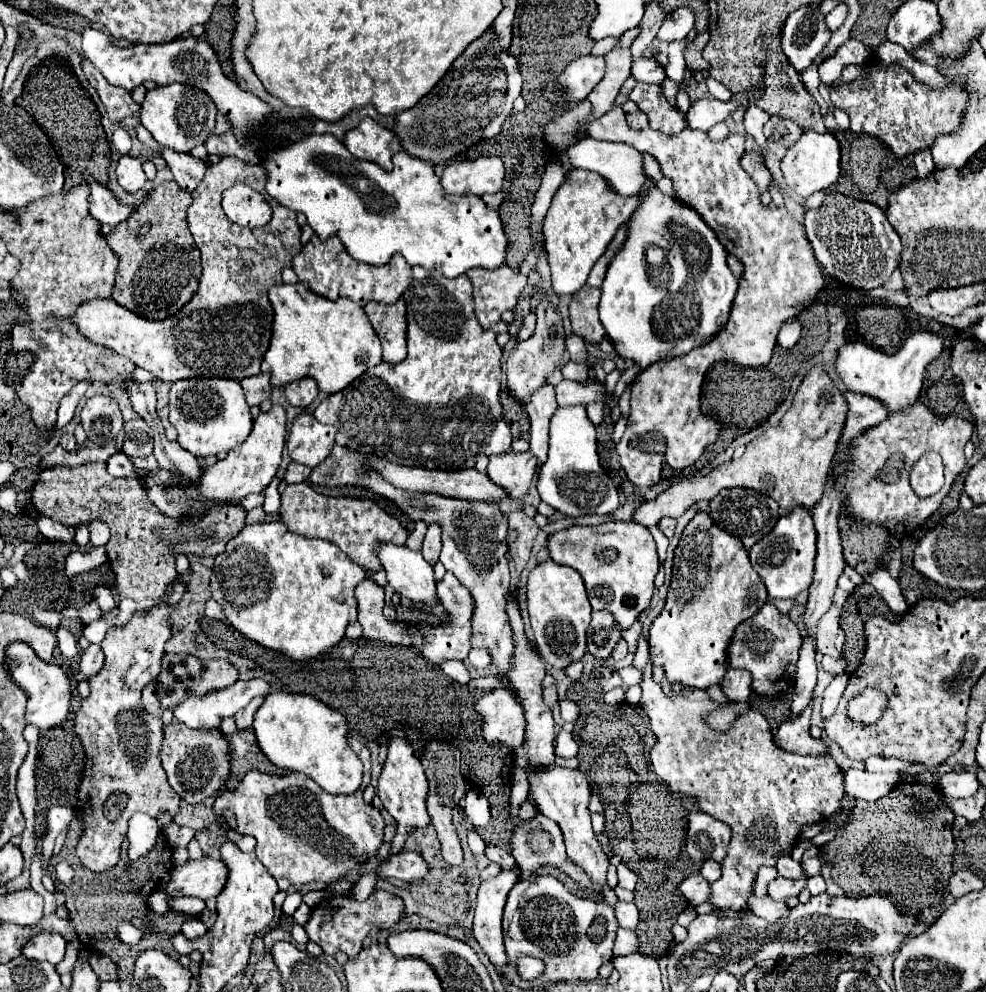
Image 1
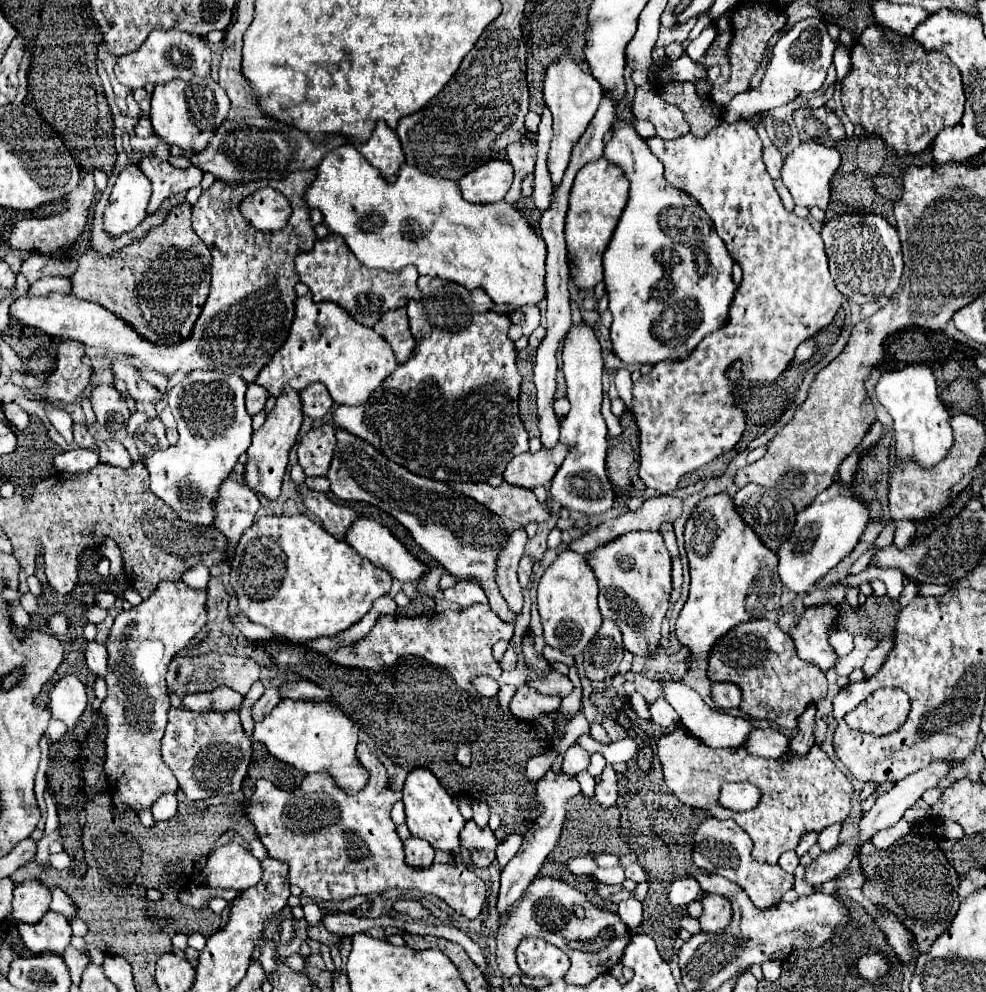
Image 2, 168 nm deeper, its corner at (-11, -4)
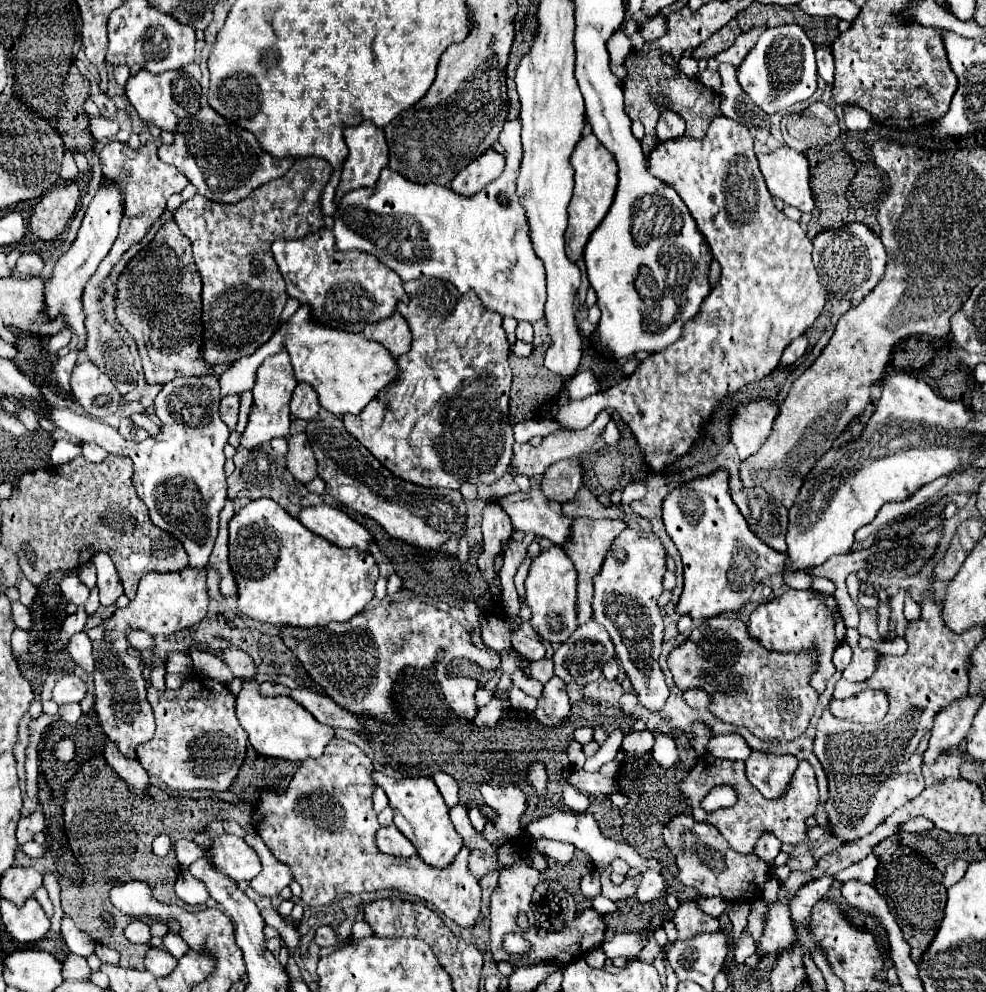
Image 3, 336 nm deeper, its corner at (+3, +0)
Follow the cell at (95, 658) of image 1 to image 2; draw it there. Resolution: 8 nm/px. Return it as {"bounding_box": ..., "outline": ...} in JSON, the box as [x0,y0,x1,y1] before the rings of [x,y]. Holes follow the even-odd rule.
{"bounding_box":[84,641,108,677],"outline":[[[92,641],[86,645],[86,651],[84,651],[84,657],[86,657],[86,663],[88,667],[92,669],[92,673],[96,673],[98,677],[106,677],[106,661],[108,661],[108,653],[106,653],[106,647]]]}

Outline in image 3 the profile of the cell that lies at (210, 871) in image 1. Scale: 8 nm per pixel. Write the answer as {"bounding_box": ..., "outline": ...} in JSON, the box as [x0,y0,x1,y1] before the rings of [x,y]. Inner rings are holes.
{"bounding_box":[208,835,260,883],"outline":[[[220,835],[212,839],[208,849],[210,861],[214,861],[214,869],[226,873],[236,883],[250,881],[260,873],[258,855],[244,843],[242,837],[236,835]]]}

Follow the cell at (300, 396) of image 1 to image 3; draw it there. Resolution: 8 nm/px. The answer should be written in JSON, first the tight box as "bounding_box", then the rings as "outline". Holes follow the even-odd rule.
{"bounding_box":[290,383,320,419],"outline":[[[298,383],[294,393],[292,393],[290,411],[298,419],[314,419],[318,415],[318,411],[320,411],[320,403],[318,403],[316,391],[306,383]]]}

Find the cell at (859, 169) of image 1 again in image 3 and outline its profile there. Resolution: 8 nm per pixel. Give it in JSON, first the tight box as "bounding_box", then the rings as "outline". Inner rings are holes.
{"bounding_box":[806,131,888,239],"outline":[[[846,131],[838,137],[838,141],[808,149],[806,157],[810,161],[810,185],[816,199],[816,209],[812,211],[812,219],[808,223],[808,237],[812,239],[822,229],[842,227],[846,223],[866,223],[870,229],[878,229],[876,213],[882,199],[888,195],[888,177],[880,177],[880,169],[872,159],[872,145],[878,139],[878,131]]]}

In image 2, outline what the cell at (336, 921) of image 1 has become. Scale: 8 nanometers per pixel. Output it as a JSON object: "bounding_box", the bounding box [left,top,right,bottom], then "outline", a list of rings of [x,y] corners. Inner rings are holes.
{"bounding_box":[394,901,428,919],"outline":[[[398,901],[394,905],[394,909],[398,913],[404,913],[404,915],[410,915],[414,919],[424,919],[428,915],[428,911],[418,903],[418,901]]]}

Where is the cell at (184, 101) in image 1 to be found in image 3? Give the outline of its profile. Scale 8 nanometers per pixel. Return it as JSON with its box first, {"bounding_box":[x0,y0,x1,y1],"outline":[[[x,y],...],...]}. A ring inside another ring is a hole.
{"bounding_box":[126,69,202,133],"outline":[[[140,69],[126,83],[126,99],[132,103],[132,107],[140,115],[142,123],[156,125],[160,131],[168,131],[168,133],[176,133],[182,119],[198,113],[200,97],[202,97],[200,83],[182,69],[164,71],[160,75],[148,73],[146,69]]]}

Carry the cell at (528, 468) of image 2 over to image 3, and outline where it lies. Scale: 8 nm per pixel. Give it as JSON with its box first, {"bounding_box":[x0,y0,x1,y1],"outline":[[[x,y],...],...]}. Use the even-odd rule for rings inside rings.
{"bounding_box":[510,411,610,477],"outline":[[[600,411],[598,417],[594,419],[594,423],[588,429],[582,431],[560,431],[560,433],[552,433],[548,437],[544,437],[544,441],[534,447],[530,443],[516,443],[514,445],[514,457],[512,457],[512,465],[510,465],[510,473],[512,475],[526,475],[526,477],[538,477],[542,475],[552,463],[560,461],[560,459],[572,459],[572,457],[580,457],[584,451],[588,451],[592,447],[592,443],[596,441],[596,437],[602,433],[602,429],[606,427],[606,423],[610,421],[608,411]]]}

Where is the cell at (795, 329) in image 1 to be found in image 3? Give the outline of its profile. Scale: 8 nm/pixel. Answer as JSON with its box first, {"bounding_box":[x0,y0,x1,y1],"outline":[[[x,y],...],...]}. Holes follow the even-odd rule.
{"bounding_box":[782,335,808,365],"outline":[[[802,335],[798,339],[794,339],[786,349],[784,349],[784,355],[782,355],[782,365],[792,365],[796,363],[804,353],[806,353],[806,347],[808,347],[808,339]]]}

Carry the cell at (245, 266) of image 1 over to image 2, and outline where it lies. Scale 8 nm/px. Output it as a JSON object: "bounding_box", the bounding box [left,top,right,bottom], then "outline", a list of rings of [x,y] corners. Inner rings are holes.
{"bounding_box":[10,169,316,383],"outline":[[[316,169],[296,171],[280,181],[254,181],[236,187],[214,181],[210,189],[202,191],[196,205],[192,205],[192,225],[196,235],[208,245],[212,253],[212,287],[210,297],[188,341],[180,341],[176,345],[152,345],[150,341],[142,341],[142,337],[130,325],[124,325],[124,321],[112,317],[112,313],[100,309],[100,305],[78,299],[72,293],[24,293],[10,305],[10,315],[18,323],[40,329],[52,337],[82,341],[86,345],[110,349],[122,355],[130,353],[146,367],[164,375],[176,371],[190,373],[196,369],[204,369],[220,371],[224,375],[236,373],[244,381],[252,383],[256,379],[256,373],[260,373],[260,369],[286,341],[294,319],[294,285],[298,283],[294,257],[302,251],[310,251],[316,241],[314,225],[310,221],[310,209],[304,201],[304,193],[312,185],[316,175]],[[254,187],[282,189],[282,195],[288,197],[292,205],[292,215],[288,225],[280,229],[278,235],[254,229],[240,215],[240,203],[246,195],[250,195]],[[252,235],[268,241],[252,241]]]}

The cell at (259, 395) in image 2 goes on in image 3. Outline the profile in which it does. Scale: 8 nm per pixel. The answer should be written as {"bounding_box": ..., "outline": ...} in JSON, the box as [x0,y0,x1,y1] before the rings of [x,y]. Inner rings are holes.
{"bounding_box":[220,395,240,429],"outline":[[[230,395],[230,397],[224,397],[220,401],[220,415],[222,415],[222,421],[234,429],[236,427],[236,421],[238,421],[238,407],[240,407],[240,397],[238,395]]]}

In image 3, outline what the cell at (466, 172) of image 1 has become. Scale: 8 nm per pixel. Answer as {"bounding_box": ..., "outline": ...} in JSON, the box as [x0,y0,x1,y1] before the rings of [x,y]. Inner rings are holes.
{"bounding_box":[450,149,504,197],"outline":[[[488,149],[482,157],[478,157],[470,165],[466,165],[466,169],[462,169],[454,177],[450,187],[454,193],[458,193],[462,197],[464,195],[472,197],[472,195],[480,193],[490,181],[500,177],[502,171],[504,171],[504,157],[498,155],[496,151]]]}

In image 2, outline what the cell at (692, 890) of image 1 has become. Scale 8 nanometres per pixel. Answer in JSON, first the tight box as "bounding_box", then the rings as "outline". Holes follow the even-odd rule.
{"bounding_box":[668,877,700,907],"outline":[[[682,877],[670,885],[668,903],[674,907],[686,907],[688,903],[692,903],[698,897],[698,893],[700,893],[698,881],[694,881],[692,877]]]}

